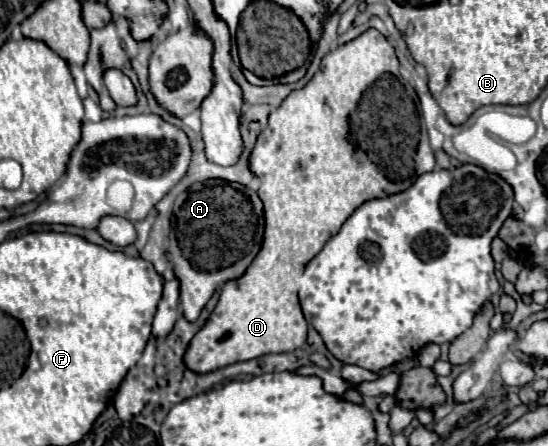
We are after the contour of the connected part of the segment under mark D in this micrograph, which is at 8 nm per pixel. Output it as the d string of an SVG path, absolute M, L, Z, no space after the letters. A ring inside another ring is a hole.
M368 29L368 31L366 31L366 33L362 33L362 35L360 35L360 37L356 37L356 39L354 39L354 41L350 41L350 43L346 43L346 45L340 45L340 47L338 47L338 49L334 49L334 51L330 51L330 53L328 53L328 55L326 55L326 57L324 57L324 59L322 59L322 65L320 65L320 69L318 69L318 73L316 73L316 75L314 75L314 77L312 77L312 81L310 81L310 83L308 83L308 85L306 85L306 87L302 87L302 89L298 89L298 91L292 91L292 93L290 93L290 95L288 95L288 97L286 97L286 99L284 99L284 101L282 101L282 105L280 105L280 107L278 107L278 109L276 109L276 111L272 111L272 113L270 113L270 117L268 117L268 127L266 127L266 129L264 129L264 131L262 131L262 133L260 133L260 135L258 135L258 139L256 139L256 145L254 145L254 151L252 151L252 153L250 153L250 171L254 171L254 175L256 175L256 177L258 177L258 179L260 179L260 189L258 189L258 197L260 197L260 199L262 199L262 203L264 203L264 211L266 211L266 231L264 231L264 239L262 239L262 251L258 251L258 255L256 255L256 257L254 257L254 263L250 263L250 267L248 267L248 269L246 269L246 275L242 275L242 279L236 279L236 285L224 285L224 287L222 287L222 293L220 293L220 299L218 299L218 303L216 303L216 307L214 307L214 311L212 311L212 313L210 313L210 317L208 317L208 319L206 319L206 323L204 323L204 327L202 327L202 329L200 329L200 331L198 331L198 333L196 333L196 335L194 335L194 339L192 339L192 341L190 341L190 347L188 347L188 349L186 349L186 355L184 355L184 363L186 363L186 367L190 367L190 371L194 371L194 373L210 373L210 371L216 371L216 369L220 369L220 367L226 367L226 365L232 365L232 363L238 363L238 361L250 361L250 359L256 359L256 357L262 357L262 355L268 355L268 353L284 353L284 351L294 351L294 349L298 349L298 347L302 347L302 345L304 345L304 343L306 343L306 331L308 331L308 323L306 323L306 319L304 319L304 315L302 315L302 311L300 311L300 305L298 305L298 289L296 289L296 275L298 275L298 273L300 273L300 269L304 269L304 263L306 263L306 259L310 259L310 257L314 257L314 255L318 255L318 253L320 253L320 249L322 249L322 247L324 247L324 245L326 245L326 241L328 241L328 239L330 239L330 237L334 237L334 235L336 235L336 233L338 233L338 231L340 231L340 227L342 227L342 225L344 225L344 221L346 221L346 219L348 219L348 217L350 217L350 215L352 215L352 213L354 213L354 209L358 209L358 207L360 207L360 205L362 205L362 203L366 203L366 201L372 201L372 199L382 199L382 197L386 197L386 195L394 195L394 193L402 193L402 191L398 191L398 187L402 187L402 181L398 181L398 183L394 183L394 181L390 181L390 179L386 179L386 177L384 177L384 173L382 173L382 171L378 171L378 167L376 167L376 163L374 163L374 161L370 161L370 159L368 159L368 157L366 157L366 153L364 153L364 151L358 151L358 149L354 149L354 147L352 147L352 145L350 145L350 143L348 143L348 115L350 115L350 113L352 113L352 111L354 111L354 109L356 109L356 105L358 105L358 101L360 101L360 97L362 97L362 91L364 91L364 89L366 89L366 87L368 87L368 85L372 85L372 83L374 83L374 79L376 79L376 77L378 77L378 75L380 75L380 73L394 73L394 71L398 71L398 67L400 67L400 65L398 65L398 59L396 59L396 53L394 53L394 47L392 47L392 45L390 45L390 43L388 43L388 41L386 41L386 37L384 37L384 35L382 35L382 33L378 33L378 31L376 31L376 29ZM304 241L312 241L312 253L314 253L314 255L310 255L310 249L308 249L308 253L306 253L306 249L304 249L304 245L302 245L302 243L304 243Z

